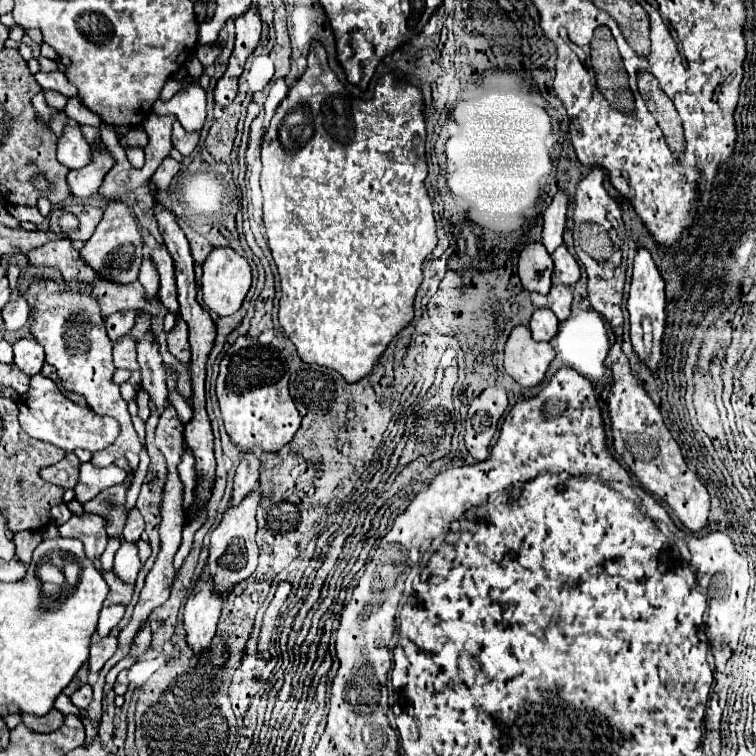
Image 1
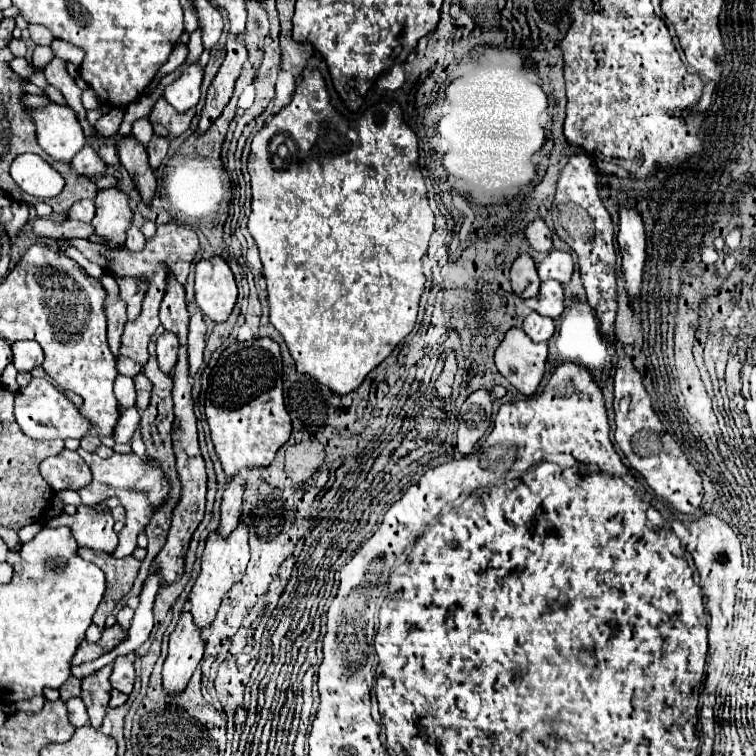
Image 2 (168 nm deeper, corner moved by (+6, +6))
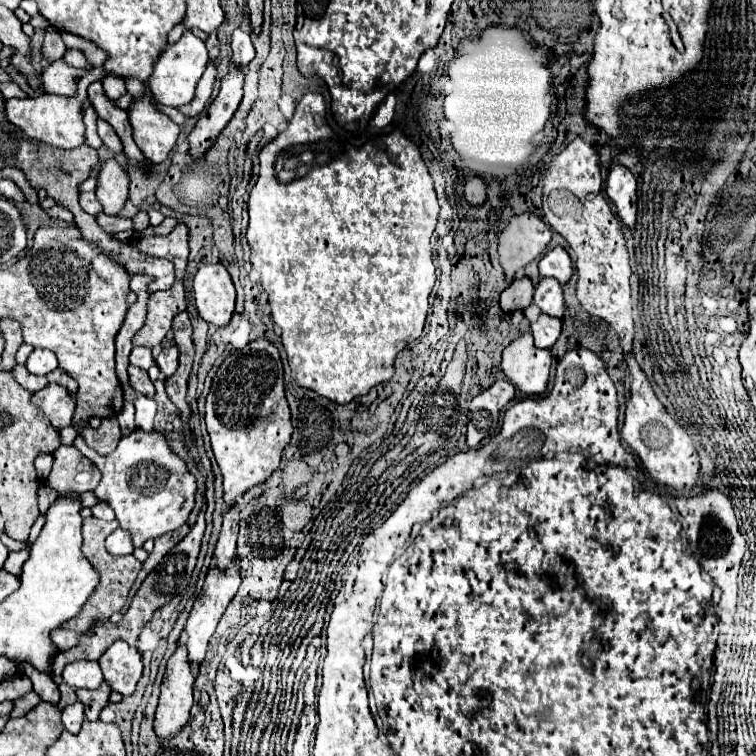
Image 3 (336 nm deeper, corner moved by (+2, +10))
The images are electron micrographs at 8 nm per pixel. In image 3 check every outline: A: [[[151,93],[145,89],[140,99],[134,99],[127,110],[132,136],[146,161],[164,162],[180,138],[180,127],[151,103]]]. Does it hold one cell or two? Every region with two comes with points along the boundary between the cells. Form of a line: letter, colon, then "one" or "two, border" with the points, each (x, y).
A: one

